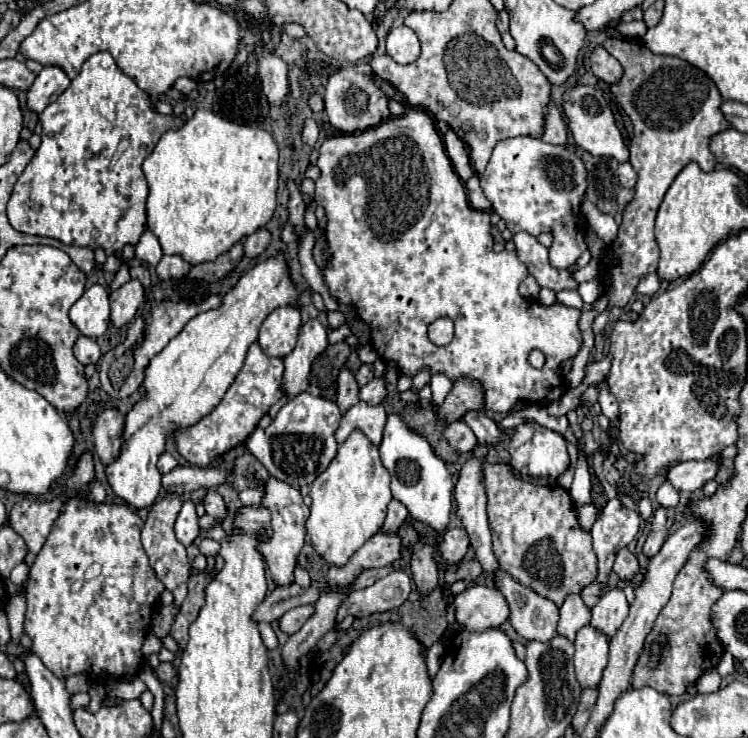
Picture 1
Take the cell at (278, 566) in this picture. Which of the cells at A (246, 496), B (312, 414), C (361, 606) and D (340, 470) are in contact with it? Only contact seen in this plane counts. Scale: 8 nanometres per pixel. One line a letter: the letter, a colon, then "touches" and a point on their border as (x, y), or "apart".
A: touches (262, 494)
B: touches (283, 481)
C: apart
D: touches (304, 523)

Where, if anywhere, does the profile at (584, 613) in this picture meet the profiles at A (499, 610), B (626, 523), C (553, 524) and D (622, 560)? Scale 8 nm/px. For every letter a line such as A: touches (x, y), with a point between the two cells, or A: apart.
A: apart
B: touches (584, 602)
C: touches (566, 598)
D: apart

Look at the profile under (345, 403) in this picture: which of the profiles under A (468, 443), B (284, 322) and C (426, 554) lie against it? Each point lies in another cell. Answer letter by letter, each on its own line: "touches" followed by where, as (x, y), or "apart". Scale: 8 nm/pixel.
A: apart
B: apart
C: apart

